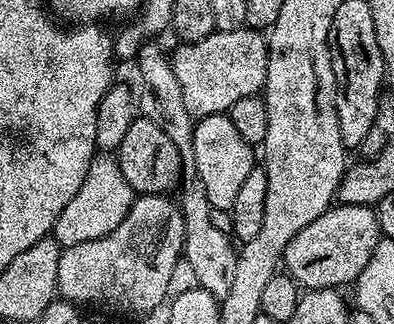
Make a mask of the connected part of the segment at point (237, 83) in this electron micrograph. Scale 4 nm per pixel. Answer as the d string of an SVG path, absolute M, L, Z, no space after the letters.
M246 26L226 32L215 30L199 42L181 42L176 46L171 52L175 78L183 90L183 106L195 118L228 113L239 98L256 96L264 89L269 46L258 29Z

